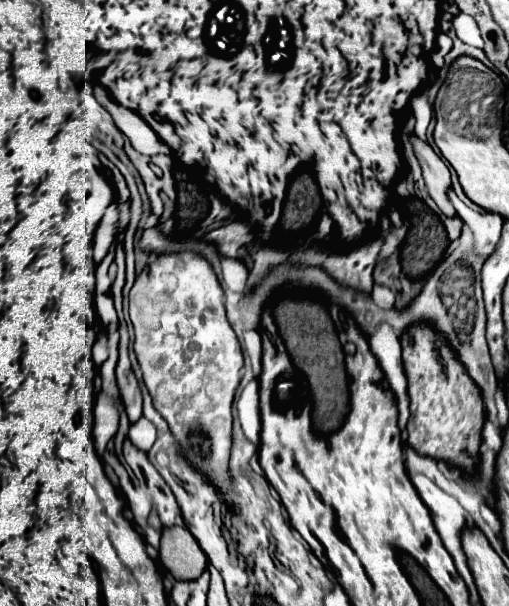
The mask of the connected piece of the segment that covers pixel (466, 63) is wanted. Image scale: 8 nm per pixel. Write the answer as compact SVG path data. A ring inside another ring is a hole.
M468 56L458 58L454 68L460 68L460 70L478 70L478 72L492 72L492 70L486 68L482 62L478 62L478 60L474 60L474 58L468 58Z

